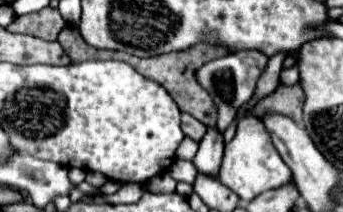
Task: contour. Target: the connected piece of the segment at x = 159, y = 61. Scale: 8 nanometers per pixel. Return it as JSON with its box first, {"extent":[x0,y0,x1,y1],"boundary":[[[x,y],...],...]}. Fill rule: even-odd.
{"extent":[111,43,231,127],"boundary":[[[197,43],[185,51],[171,51],[171,53],[165,53],[165,55],[155,55],[155,57],[135,57],[135,55],[125,55],[125,53],[111,53],[111,59],[119,59],[119,61],[127,61],[129,65],[133,65],[141,75],[165,85],[165,89],[171,93],[171,97],[175,99],[175,103],[179,105],[179,109],[183,113],[189,113],[193,115],[195,119],[199,119],[201,123],[205,123],[207,127],[215,127],[217,125],[217,107],[211,99],[211,95],[201,89],[197,77],[195,77],[195,71],[213,61],[213,59],[219,59],[219,57],[225,57],[229,55],[231,51],[227,47],[221,47],[221,45],[209,45],[209,43]]]}

